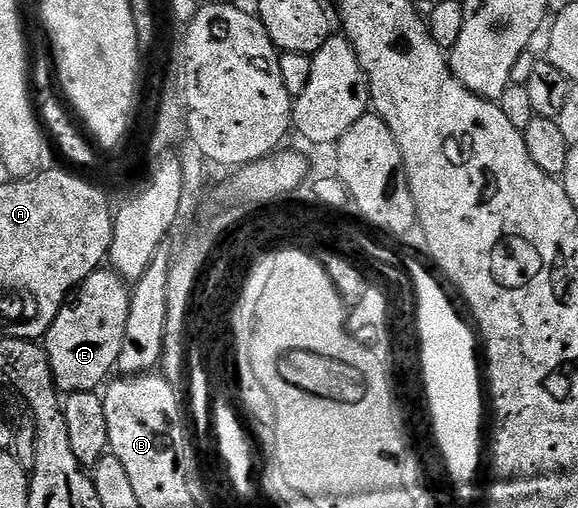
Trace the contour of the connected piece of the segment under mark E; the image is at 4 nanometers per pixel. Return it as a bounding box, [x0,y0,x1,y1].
[42,269,130,395]

